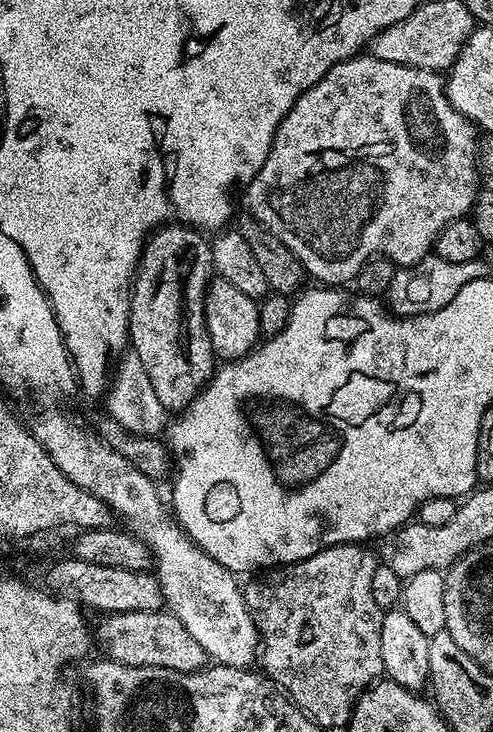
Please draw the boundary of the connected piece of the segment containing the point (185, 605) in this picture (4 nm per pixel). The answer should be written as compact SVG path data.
M180 525L168 532L168 548L156 548L151 554L156 562L155 575L160 581L160 593L167 611L190 630L190 634L197 640L198 646L208 655L209 661L225 664L231 668L252 668L257 663L258 653L261 651L260 632L256 628L254 618L244 601L241 585L236 585L237 577L228 569L223 568L210 554L206 554L196 547L191 538L186 535Z

